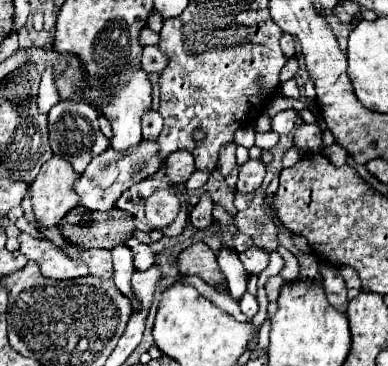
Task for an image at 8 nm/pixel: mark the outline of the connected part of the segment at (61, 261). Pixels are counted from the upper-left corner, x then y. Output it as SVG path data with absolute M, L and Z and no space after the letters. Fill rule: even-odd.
M20 233L18 241L20 241L20 253L36 261L44 277L74 279L74 277L88 275L88 265L80 261L72 261L68 253L64 253L62 249L56 249L56 245L52 245L46 239L36 239L28 233Z

